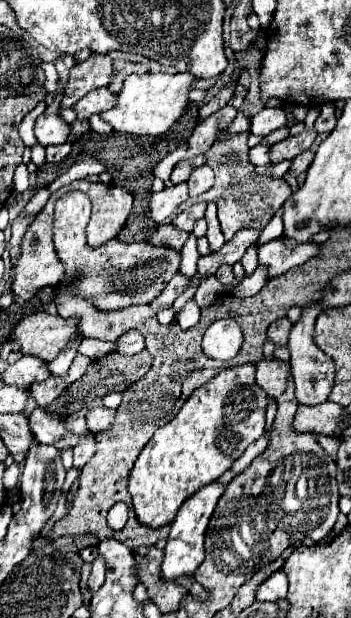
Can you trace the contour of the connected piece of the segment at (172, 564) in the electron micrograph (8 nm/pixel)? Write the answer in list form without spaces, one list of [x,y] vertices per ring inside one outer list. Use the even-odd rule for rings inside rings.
[[[216,482],[208,484],[180,506],[180,510],[172,522],[172,528],[170,528],[168,544],[164,548],[160,578],[178,580],[182,576],[192,576],[194,570],[202,564],[202,560],[204,560],[204,534],[208,528],[208,520],[216,508],[216,502],[222,496],[222,490],[224,490],[224,484],[216,484]]]

